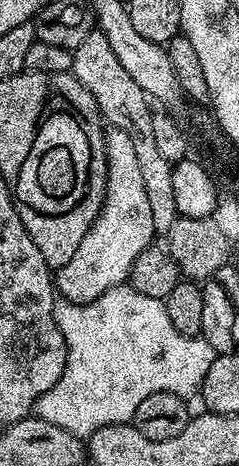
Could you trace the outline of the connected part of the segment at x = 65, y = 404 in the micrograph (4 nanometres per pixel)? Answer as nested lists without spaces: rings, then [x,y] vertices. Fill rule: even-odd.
[[[129,284],[114,286],[91,302],[59,301],[54,308],[54,319],[66,341],[66,367],[60,376],[60,380],[53,388],[48,392],[44,392],[44,396],[40,396],[36,414],[37,417],[48,420],[48,424],[56,424],[60,428],[64,428],[64,432],[72,432],[77,438],[83,440],[89,439],[90,435],[95,434],[100,426],[121,426],[129,423],[133,419],[136,408],[140,408],[140,403],[143,402],[145,397],[150,396],[152,392],[172,392],[181,398],[193,399],[193,394],[195,397],[201,391],[204,384],[204,376],[208,376],[208,368],[212,368],[212,360],[216,356],[212,344],[205,342],[201,336],[197,338],[184,336],[180,332],[176,332],[176,328],[172,328],[172,320],[168,320],[166,303],[163,299],[144,296],[144,292],[136,292]]]

